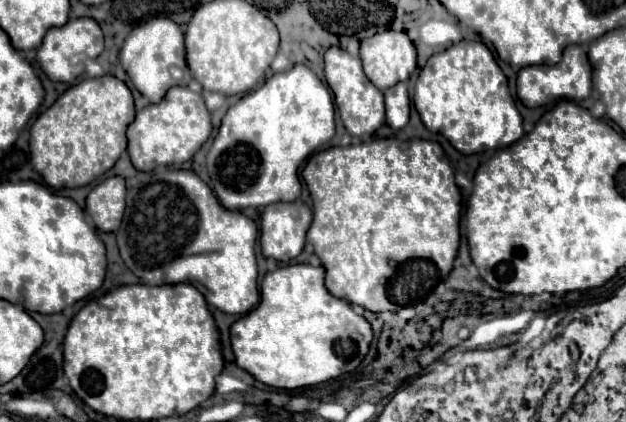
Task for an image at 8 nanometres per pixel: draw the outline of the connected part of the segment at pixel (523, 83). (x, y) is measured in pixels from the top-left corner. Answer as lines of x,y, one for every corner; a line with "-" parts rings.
567,45
563,51
563,59
557,65
523,67
517,75
517,97
525,107
541,107
557,99
581,101
589,97
591,87
591,65
587,61
587,53
579,45

